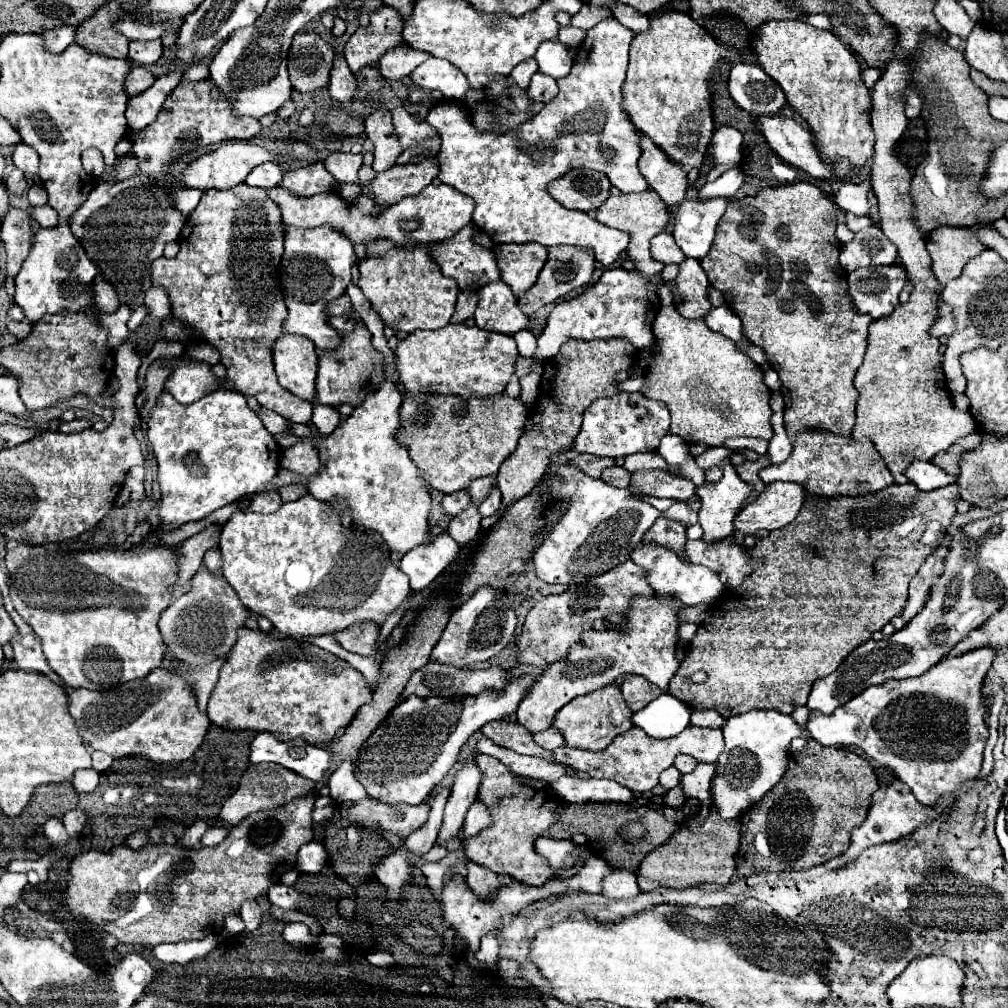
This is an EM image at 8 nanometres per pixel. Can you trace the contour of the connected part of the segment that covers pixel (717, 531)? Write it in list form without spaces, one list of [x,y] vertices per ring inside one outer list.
[[[730,461],[722,465],[722,471],[724,475],[718,483],[704,483],[696,489],[696,495],[702,501],[698,523],[704,529],[702,539],[706,543],[716,543],[716,539],[724,539],[734,533],[732,521],[752,493],[752,487],[738,477]]]

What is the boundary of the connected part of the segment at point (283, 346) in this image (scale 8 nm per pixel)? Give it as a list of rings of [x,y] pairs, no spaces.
[[[282,335],[272,345],[272,355],[278,383],[296,397],[314,403],[318,371],[314,343],[300,335]]]

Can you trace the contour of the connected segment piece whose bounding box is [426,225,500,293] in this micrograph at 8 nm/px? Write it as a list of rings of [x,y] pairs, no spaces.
[[[472,225],[460,229],[452,239],[440,241],[436,245],[426,245],[426,249],[428,249],[430,257],[436,261],[436,265],[442,269],[442,275],[444,277],[452,277],[458,283],[460,291],[476,293],[486,283],[500,279],[500,273],[498,273],[498,267],[496,267],[496,259],[494,259],[494,251],[486,249],[486,247],[482,247],[482,245],[478,245],[474,241],[474,227]]]

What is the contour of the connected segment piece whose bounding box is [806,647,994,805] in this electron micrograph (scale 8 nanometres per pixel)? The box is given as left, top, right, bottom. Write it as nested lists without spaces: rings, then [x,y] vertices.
[[[980,647],[968,651],[960,657],[942,659],[936,667],[928,669],[924,675],[888,681],[882,687],[868,687],[848,703],[836,709],[832,715],[812,711],[806,729],[812,739],[826,747],[858,747],[868,757],[876,759],[880,765],[894,771],[894,775],[904,781],[922,805],[934,805],[944,793],[956,791],[966,779],[976,779],[982,767],[982,751],[988,739],[988,727],[984,723],[984,697],[980,693],[984,675],[988,673],[994,659],[994,649]]]

